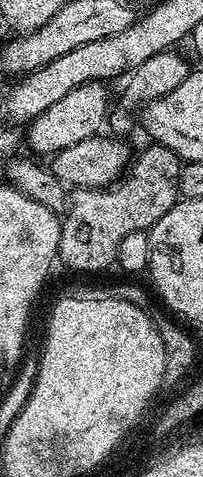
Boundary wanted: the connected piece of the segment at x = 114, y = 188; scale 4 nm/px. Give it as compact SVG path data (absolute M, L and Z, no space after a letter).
M150 143L141 153L136 153L130 163L127 174L108 188L73 188L69 192L69 207L63 213L61 220L61 237L57 246L60 263L65 263L73 272L101 272L104 268L113 268L117 262L119 242L127 238L127 234L148 232L171 206L179 199L177 183L181 173L182 161L167 146Z

